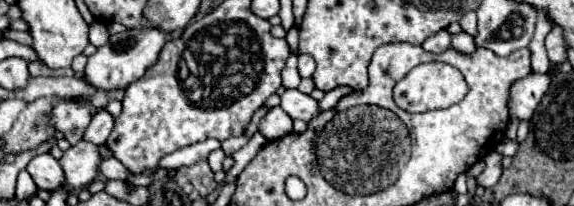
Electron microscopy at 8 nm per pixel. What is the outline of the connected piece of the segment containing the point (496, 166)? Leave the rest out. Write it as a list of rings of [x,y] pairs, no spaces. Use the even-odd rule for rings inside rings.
[[[489,153],[489,155],[485,157],[485,169],[483,169],[483,173],[479,175],[479,179],[477,179],[477,183],[479,183],[481,187],[493,187],[493,185],[499,181],[499,177],[501,177],[501,173],[503,173],[501,159],[503,159],[503,155],[497,155],[497,153]]]

